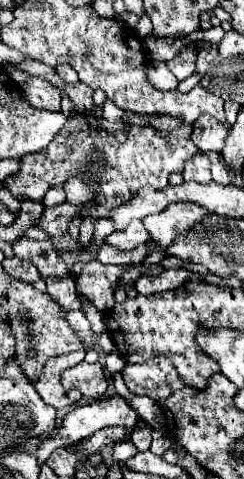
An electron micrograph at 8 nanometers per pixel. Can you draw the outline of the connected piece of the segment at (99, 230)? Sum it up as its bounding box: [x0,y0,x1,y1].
[94,218,116,244]

